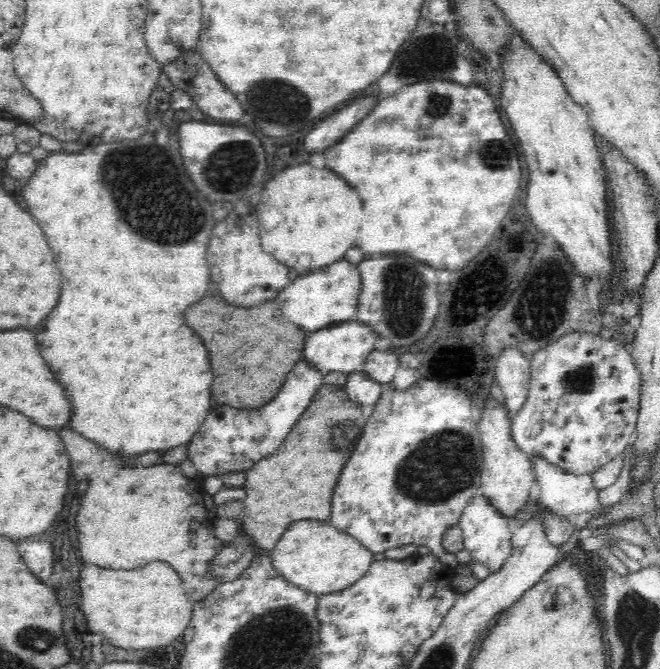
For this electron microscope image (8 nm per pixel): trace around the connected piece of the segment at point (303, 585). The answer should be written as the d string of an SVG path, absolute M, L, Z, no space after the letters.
M296 522L286 529L275 547L267 552L272 567L287 586L294 586L317 598L338 593L362 578L373 564L373 555L348 534L320 522Z

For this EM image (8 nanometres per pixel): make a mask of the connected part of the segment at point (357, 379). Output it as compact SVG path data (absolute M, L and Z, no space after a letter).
M363 371L348 375L344 387L348 398L358 404L364 411L370 412L382 398L382 385L370 380Z

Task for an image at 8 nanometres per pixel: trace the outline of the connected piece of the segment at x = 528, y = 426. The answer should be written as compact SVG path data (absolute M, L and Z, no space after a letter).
M578 332L566 334L530 362L532 392L526 406L514 414L509 437L524 454L542 453L548 461L572 474L596 472L610 460L623 456L631 443L639 411L640 375L630 353L620 340Z

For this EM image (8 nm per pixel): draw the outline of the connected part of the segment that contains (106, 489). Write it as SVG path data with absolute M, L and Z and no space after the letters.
M152 465L134 469L125 467L122 470L116 466L106 472L106 478L94 478L82 496L76 518L76 538L81 560L116 570L134 570L136 566L144 566L150 560L166 560L182 577L190 604L194 607L206 600L216 588L212 578L208 577L208 564L223 545L214 535L210 535L212 529L208 527L205 509L190 510L190 506L198 502L196 498L190 498L196 490L184 490L190 481L182 475L178 465Z

